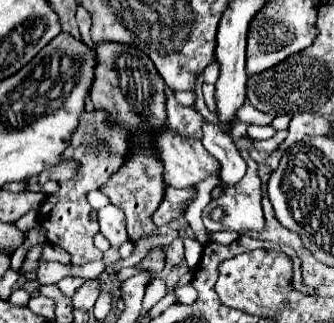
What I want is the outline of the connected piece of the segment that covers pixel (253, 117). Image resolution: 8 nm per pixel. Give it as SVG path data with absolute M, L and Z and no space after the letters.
M245 99L241 111L237 111L237 119L251 125L269 125L273 121L273 117L269 117L269 115L265 115L265 113L261 113L261 111L254 108L249 99Z

